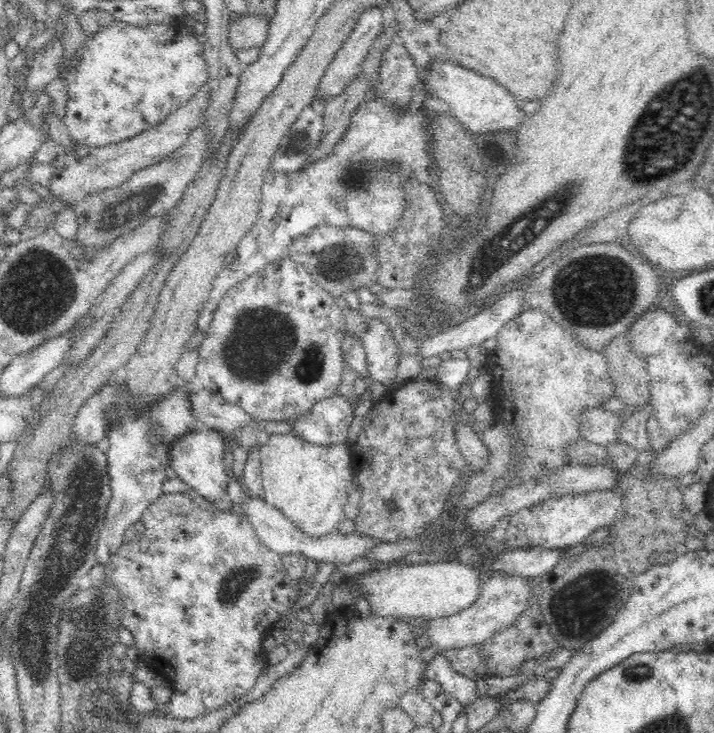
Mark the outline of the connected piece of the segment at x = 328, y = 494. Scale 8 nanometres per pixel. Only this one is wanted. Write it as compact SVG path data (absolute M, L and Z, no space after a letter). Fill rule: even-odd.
M292 432L270 435L267 442L259 448L265 501L281 510L302 532L311 537L336 532L338 524L346 519L344 506L352 492L350 452L350 446L346 444L322 446L302 440Z

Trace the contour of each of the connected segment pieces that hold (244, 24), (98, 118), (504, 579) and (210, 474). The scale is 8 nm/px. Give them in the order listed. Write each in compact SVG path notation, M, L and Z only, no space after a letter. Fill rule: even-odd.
M242 16L232 19L228 27L228 38L232 52L236 54L238 50L261 47L267 39L267 32L270 18L260 18L259 16Z
M185 20L172 23L152 23L146 26L136 26L122 21L112 21L104 29L95 34L95 39L88 40L87 44L79 47L72 59L69 71L63 75L63 82L68 86L68 100L66 104L66 115L63 122L66 124L69 138L76 142L77 146L101 147L110 143L122 142L123 140L135 137L137 134L159 125L169 114L172 114L180 105L183 105L191 96L194 96L202 85L208 82L208 61L204 56L204 45L191 33Z
M508 573L488 575L484 577L480 596L476 598L476 602L473 602L472 606L468 606L458 614L428 621L419 627L419 631L428 636L430 646L433 646L437 651L443 652L453 648L480 645L496 632L512 625L516 616L528 606L528 598L532 594L531 580L528 577L516 577Z
M199 427L176 440L176 444L170 450L169 466L199 497L214 502L220 497L226 497L230 475L230 471L224 465L224 450L227 446L227 436L214 429Z

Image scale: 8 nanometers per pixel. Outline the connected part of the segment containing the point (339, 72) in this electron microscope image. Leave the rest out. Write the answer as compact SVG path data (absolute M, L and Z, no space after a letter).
M372 5L364 11L364 14L359 16L354 30L346 37L342 48L338 50L336 56L334 56L334 60L332 60L324 73L319 88L313 97L310 113L321 117L325 109L325 100L333 96L338 96L346 88L346 85L349 85L358 75L362 74L362 62L367 57L367 52L370 50L374 39L382 32L383 14L384 10L382 11L376 5Z

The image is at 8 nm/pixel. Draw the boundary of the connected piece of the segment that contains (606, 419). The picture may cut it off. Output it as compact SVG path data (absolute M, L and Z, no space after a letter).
M615 406L589 409L580 413L581 438L603 447L614 444L619 442L618 430L623 422L616 415Z

